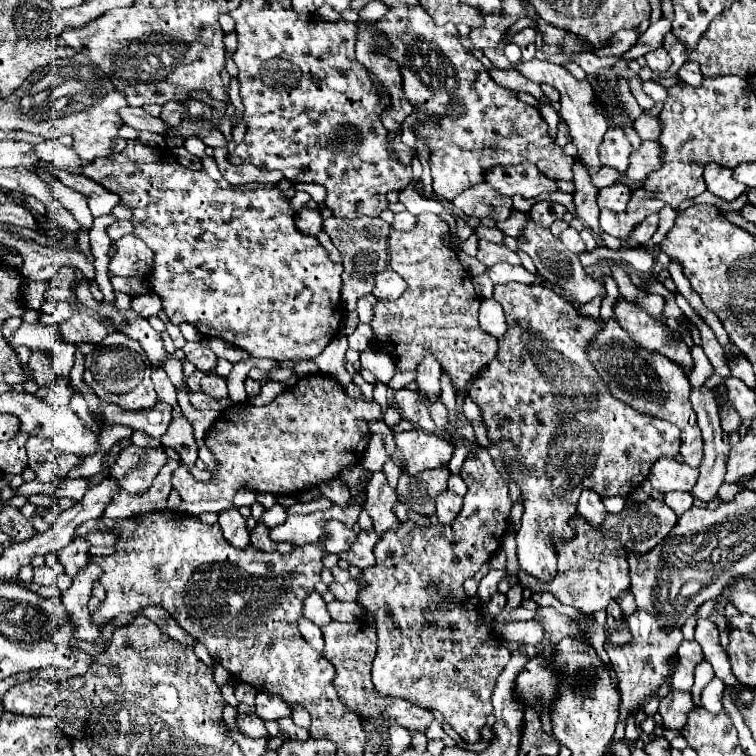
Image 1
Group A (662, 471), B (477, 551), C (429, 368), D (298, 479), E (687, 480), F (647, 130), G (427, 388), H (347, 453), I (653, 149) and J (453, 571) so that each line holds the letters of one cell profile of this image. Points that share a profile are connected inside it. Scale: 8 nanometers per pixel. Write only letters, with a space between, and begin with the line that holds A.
A E
B J
C G
D H
F
I

